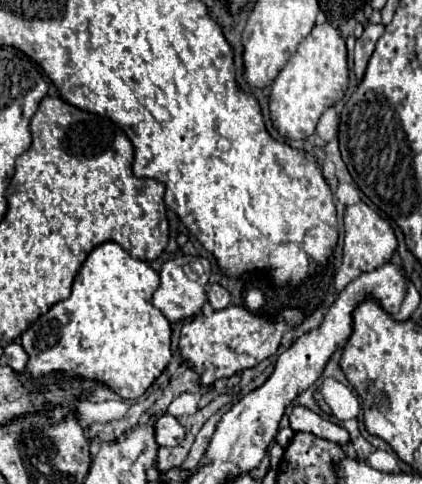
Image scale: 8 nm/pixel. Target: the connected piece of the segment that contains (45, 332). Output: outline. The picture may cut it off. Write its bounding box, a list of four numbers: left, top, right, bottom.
[21,241,171,399]

